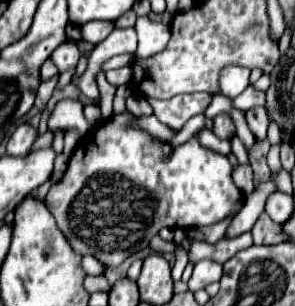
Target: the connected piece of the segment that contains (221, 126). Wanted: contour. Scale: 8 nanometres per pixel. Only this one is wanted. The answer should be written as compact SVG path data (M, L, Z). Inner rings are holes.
M220 114L220 116L214 118L214 128L212 128L212 130L214 130L214 134L220 136L220 138L230 138L230 136L236 132L232 120L230 120L226 114Z

